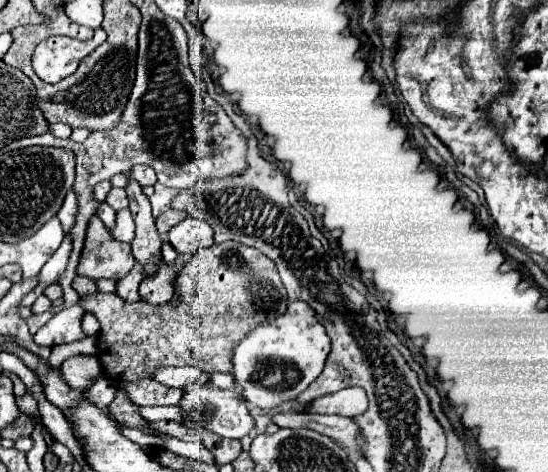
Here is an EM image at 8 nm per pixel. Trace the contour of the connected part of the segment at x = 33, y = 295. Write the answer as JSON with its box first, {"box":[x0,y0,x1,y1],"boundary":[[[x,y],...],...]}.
{"box":[21,235,73,307],"boundary":[[[67,235],[63,239],[63,243],[59,245],[59,249],[49,257],[49,261],[43,265],[41,273],[39,273],[39,283],[33,291],[25,296],[25,301],[21,307],[31,306],[39,295],[43,294],[45,287],[55,283],[59,279],[59,275],[63,275],[67,263],[69,263],[69,255],[71,255],[71,249],[73,249],[73,241],[71,237]]]}

